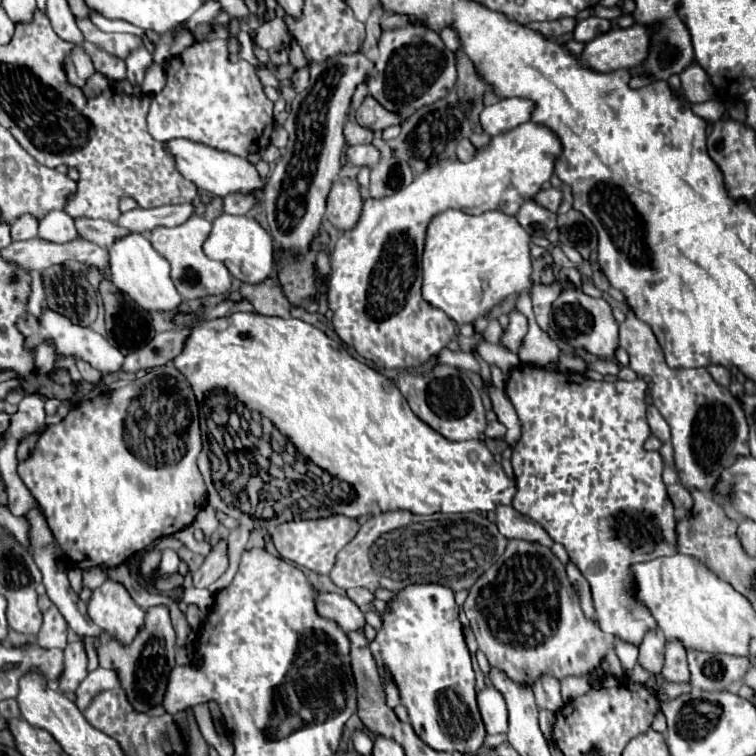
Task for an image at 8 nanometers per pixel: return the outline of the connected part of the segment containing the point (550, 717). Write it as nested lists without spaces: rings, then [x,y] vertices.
[[[541,709],[539,711],[539,723],[541,723],[543,735],[547,737],[547,741],[551,741],[551,731],[553,731],[553,725],[555,725],[555,713],[547,711],[547,709]]]

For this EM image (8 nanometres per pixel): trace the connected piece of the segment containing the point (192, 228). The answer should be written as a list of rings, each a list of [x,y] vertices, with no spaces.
[[[191,215],[185,223],[177,227],[155,227],[149,235],[155,251],[165,257],[171,265],[171,281],[183,299],[203,299],[207,295],[217,295],[217,291],[229,291],[231,273],[219,261],[209,259],[203,253],[203,241],[211,231],[211,223],[199,215]]]

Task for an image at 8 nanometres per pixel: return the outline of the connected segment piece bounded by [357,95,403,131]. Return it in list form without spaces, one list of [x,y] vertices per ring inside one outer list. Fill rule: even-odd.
[[[367,95],[365,101],[361,103],[361,107],[357,109],[357,123],[371,131],[383,131],[385,127],[401,125],[403,119],[399,115],[383,109],[371,95]]]

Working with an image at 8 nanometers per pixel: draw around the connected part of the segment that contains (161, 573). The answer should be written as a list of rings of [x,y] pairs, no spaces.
[[[163,549],[163,559],[161,559],[161,567],[159,571],[155,573],[157,577],[165,577],[165,575],[171,575],[175,573],[179,567],[179,557],[173,549]]]

